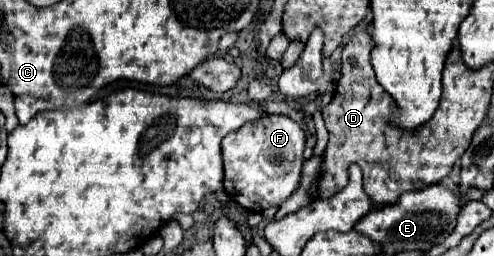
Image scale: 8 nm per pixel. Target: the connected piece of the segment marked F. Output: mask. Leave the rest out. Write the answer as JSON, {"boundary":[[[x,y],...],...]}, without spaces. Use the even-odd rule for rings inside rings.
{"boundary":[[[266,114],[264,118],[226,134],[222,140],[226,194],[250,212],[262,212],[270,206],[284,204],[298,188],[304,144],[306,136],[302,128],[292,118],[278,114]]]}

